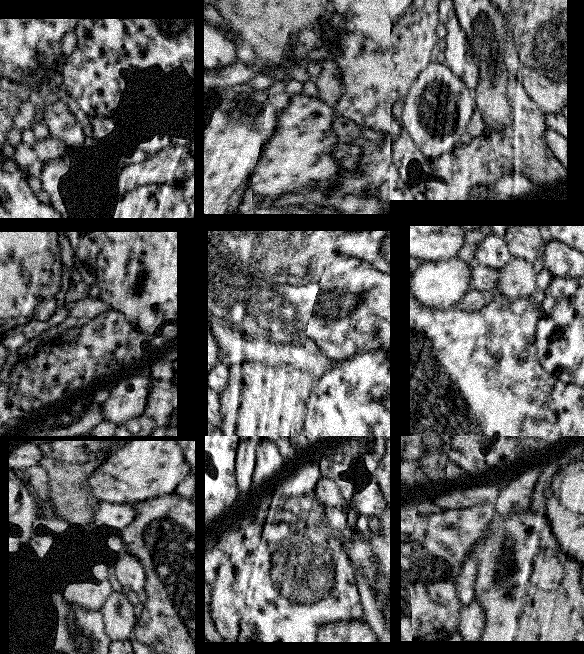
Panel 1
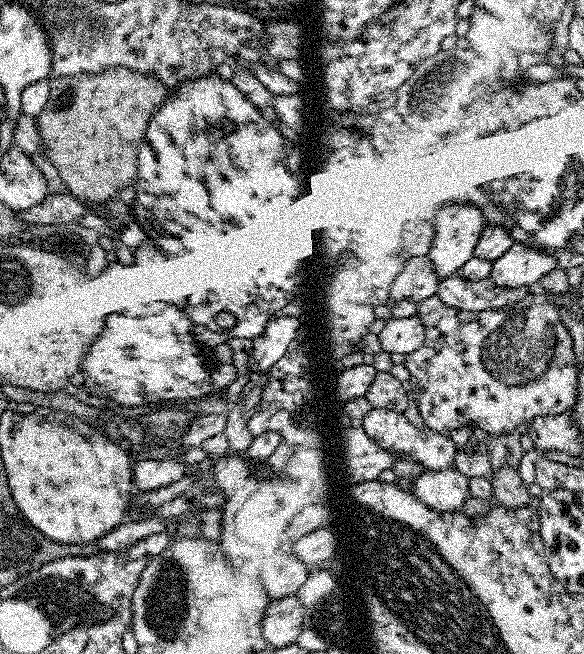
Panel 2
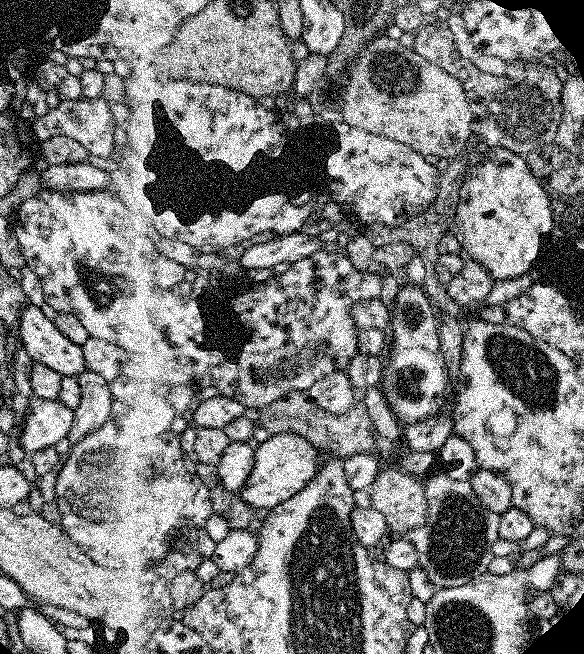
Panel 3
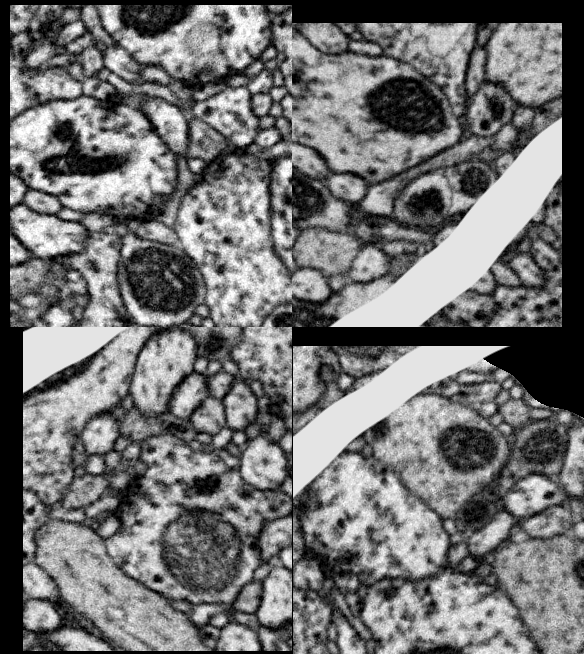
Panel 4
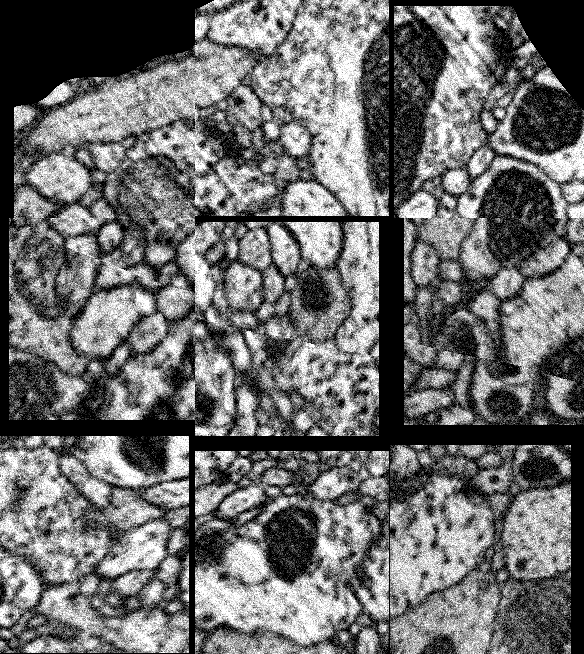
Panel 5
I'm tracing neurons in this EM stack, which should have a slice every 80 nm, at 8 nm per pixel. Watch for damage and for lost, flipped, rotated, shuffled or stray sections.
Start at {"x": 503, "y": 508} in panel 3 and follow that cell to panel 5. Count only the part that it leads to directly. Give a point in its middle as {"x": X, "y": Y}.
{"x": 548, "y": 257}

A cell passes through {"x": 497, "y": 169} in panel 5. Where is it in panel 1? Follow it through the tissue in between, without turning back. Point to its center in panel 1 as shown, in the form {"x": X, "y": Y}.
{"x": 84, "y": 637}

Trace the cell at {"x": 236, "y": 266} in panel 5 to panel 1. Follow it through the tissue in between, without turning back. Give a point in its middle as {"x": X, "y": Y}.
{"x": 128, "y": 399}

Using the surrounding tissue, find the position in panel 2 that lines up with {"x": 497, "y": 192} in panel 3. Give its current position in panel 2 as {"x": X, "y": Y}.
{"x": 40, "y": 447}

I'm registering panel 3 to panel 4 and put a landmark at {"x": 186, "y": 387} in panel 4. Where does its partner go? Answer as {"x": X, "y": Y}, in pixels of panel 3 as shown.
{"x": 245, "y": 456}

